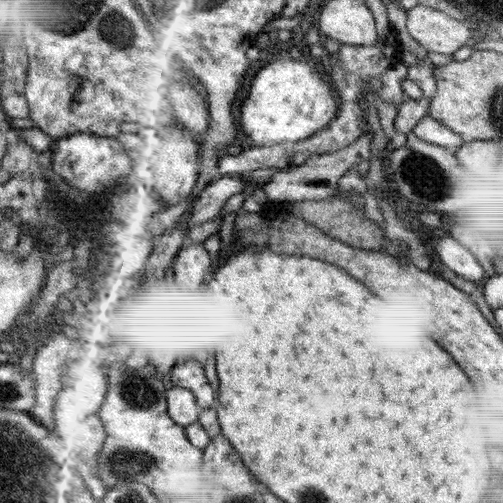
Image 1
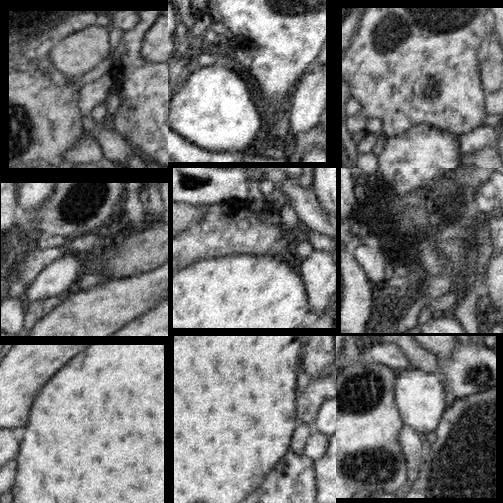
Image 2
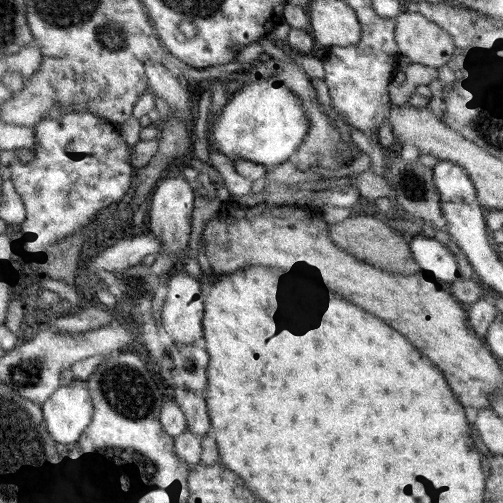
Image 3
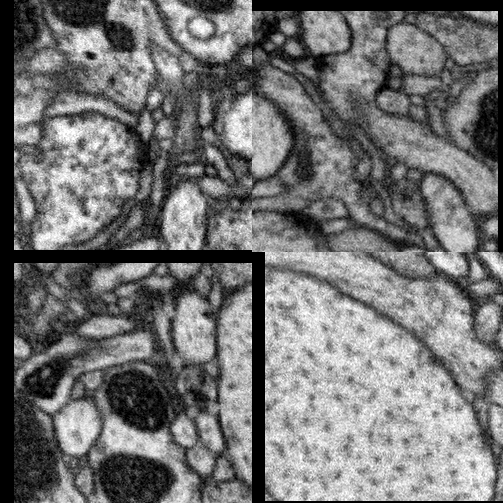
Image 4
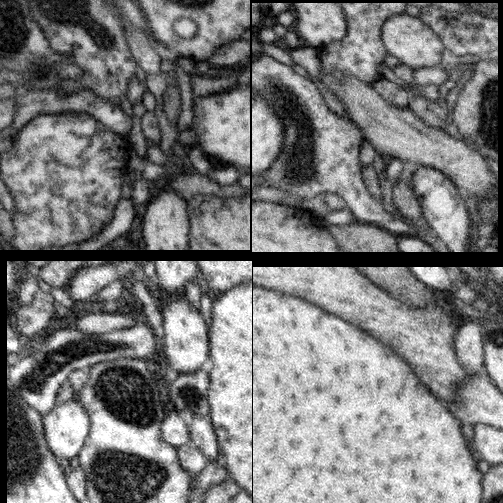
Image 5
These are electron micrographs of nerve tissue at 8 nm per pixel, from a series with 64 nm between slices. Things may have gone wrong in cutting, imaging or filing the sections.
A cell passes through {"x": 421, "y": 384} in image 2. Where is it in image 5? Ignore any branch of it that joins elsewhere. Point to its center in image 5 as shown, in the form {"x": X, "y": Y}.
{"x": 67, "y": 427}

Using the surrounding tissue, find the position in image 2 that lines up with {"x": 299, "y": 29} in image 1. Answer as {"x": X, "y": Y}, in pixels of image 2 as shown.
{"x": 196, "y": 32}

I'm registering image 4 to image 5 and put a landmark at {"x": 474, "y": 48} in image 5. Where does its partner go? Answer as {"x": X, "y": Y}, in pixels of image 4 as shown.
{"x": 473, "y": 56}

